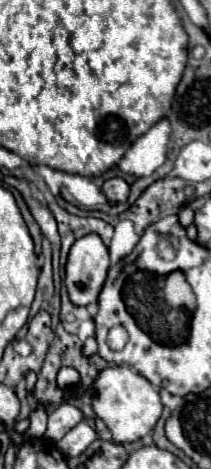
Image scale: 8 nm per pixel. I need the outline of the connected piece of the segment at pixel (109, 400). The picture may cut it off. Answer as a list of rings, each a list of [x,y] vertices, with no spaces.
[[[128,365],[118,367],[106,367],[96,381],[92,383],[96,389],[96,395],[92,399],[92,407],[96,415],[106,423],[106,427],[112,433],[112,441],[116,443],[134,443],[148,435],[156,421],[162,415],[162,403],[160,403],[160,391],[142,375],[138,375]]]

